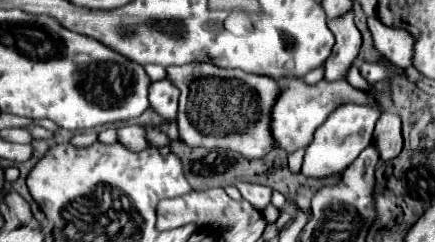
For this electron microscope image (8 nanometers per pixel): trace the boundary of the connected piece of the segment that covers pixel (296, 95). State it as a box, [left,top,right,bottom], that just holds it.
[271,80,377,154]

